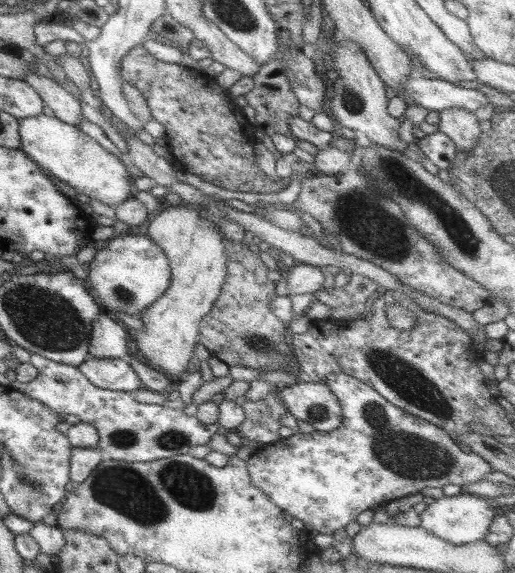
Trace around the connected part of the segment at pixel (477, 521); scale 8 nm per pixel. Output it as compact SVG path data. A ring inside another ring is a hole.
M470 494L444 496L427 505L420 514L420 527L443 541L452 545L468 545L476 541L483 541L490 531L490 524L494 523L496 511L491 501Z

